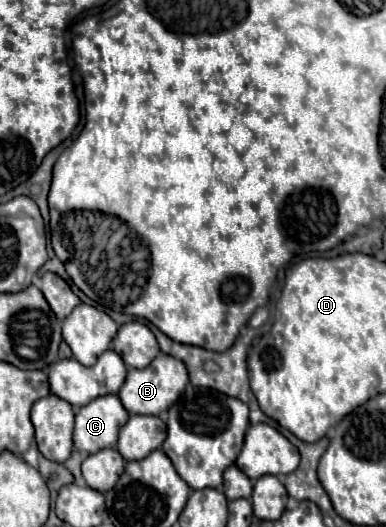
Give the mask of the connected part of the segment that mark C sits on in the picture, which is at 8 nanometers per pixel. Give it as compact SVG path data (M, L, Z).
M103 395L79 407L75 413L73 447L79 453L93 455L101 449L115 447L119 429L127 423L129 413L117 395Z

